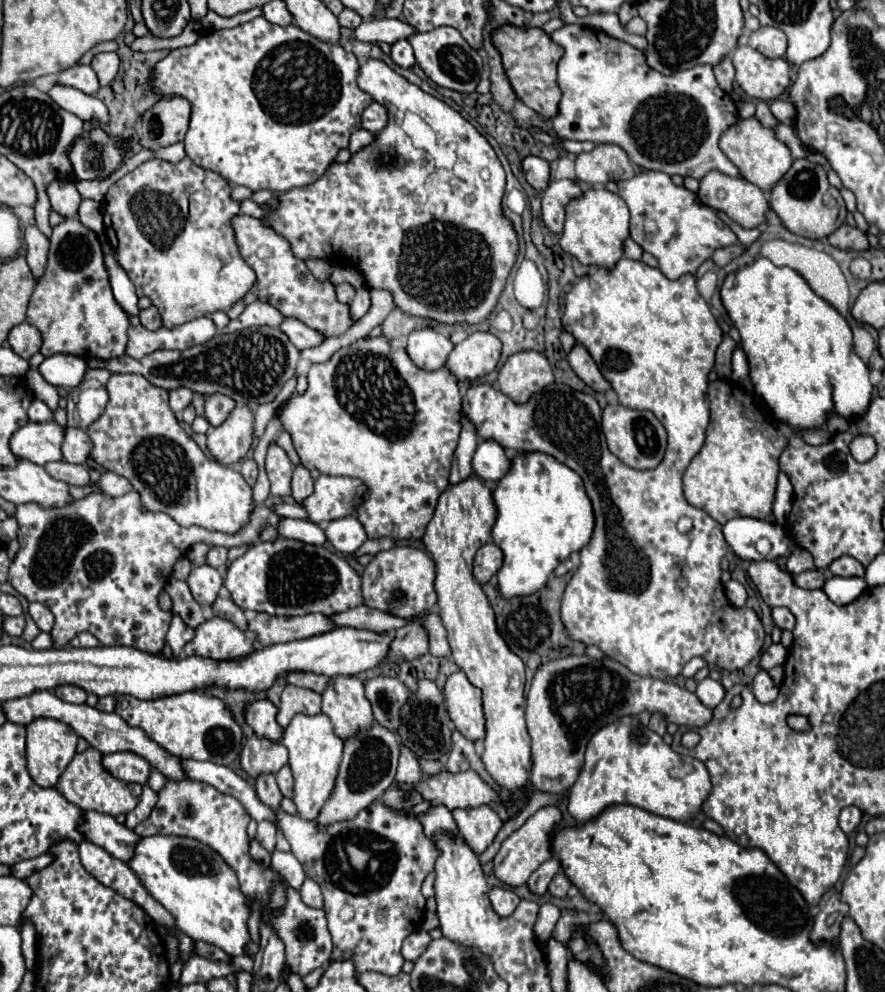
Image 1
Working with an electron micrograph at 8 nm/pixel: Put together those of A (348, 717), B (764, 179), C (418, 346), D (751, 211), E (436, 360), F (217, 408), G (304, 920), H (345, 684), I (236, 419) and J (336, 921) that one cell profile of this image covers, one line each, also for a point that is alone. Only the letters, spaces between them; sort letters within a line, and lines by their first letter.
A H
B
C E
D
F
G
I
J

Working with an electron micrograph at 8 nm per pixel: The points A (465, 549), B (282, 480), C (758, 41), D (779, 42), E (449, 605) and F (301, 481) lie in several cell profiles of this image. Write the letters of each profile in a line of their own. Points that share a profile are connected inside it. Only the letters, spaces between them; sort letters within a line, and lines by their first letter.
A E
B
C D
F

